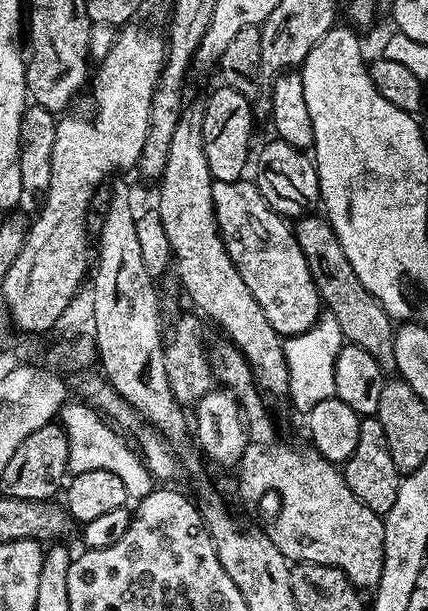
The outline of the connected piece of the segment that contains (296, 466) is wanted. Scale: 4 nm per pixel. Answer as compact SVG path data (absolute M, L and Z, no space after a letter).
M222 341L209 353L210 370L214 380L224 385L238 401L242 416L246 421L247 440L243 457L237 466L239 493L247 503L255 503L267 493L275 493L279 497L279 513L274 519L271 529L268 528L269 539L290 563L311 563L337 567L349 578L350 583L358 590L374 590L382 576L383 529L384 518L363 505L351 492L344 474L332 463L329 463L312 446L295 447L277 439L275 429L267 415L262 392L255 383L253 373L238 347Z

